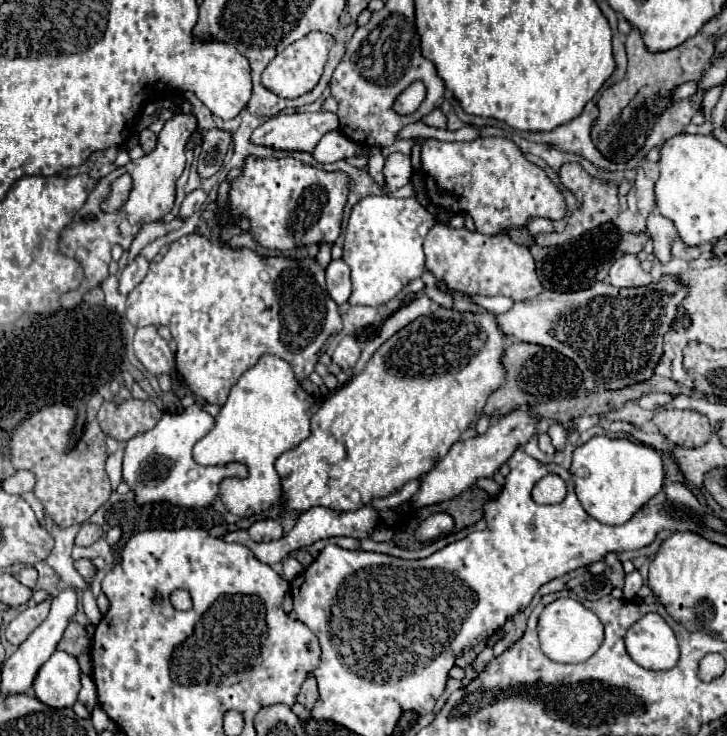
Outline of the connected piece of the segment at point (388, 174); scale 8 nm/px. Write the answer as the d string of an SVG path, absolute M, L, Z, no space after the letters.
M401 152L389 154L387 160L385 160L383 178L385 178L385 184L381 186L383 192L395 192L403 184L407 184L409 178L411 178L411 160L409 160L409 156L401 154Z

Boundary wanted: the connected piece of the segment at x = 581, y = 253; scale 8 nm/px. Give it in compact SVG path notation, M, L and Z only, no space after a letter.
M609 224L599 226L577 240L571 240L559 248L541 248L533 246L531 254L537 264L537 272L541 274L541 284L545 290L553 292L575 292L593 286L595 282L603 282L617 254L639 254L647 242L647 234L619 234L615 236Z

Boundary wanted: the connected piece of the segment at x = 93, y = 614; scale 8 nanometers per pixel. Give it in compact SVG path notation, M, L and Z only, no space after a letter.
M86 590L84 592L82 597L82 605L89 622L93 625L97 625L103 615L99 612L96 598L93 596L90 590Z

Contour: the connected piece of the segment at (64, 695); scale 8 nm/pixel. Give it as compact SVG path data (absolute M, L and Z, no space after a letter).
M55 650L51 658L41 666L33 692L51 708L71 708L77 702L79 684L79 662L63 650Z

